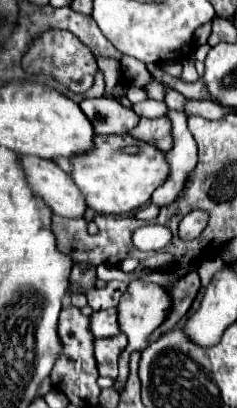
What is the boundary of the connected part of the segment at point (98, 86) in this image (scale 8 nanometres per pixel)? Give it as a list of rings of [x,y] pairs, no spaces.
[[[98,71],[98,73],[96,73],[96,79],[94,79],[92,89],[90,89],[90,91],[86,91],[86,93],[82,93],[82,95],[80,95],[80,99],[84,99],[84,97],[100,97],[100,95],[104,95],[104,79],[102,79],[102,73]]]

